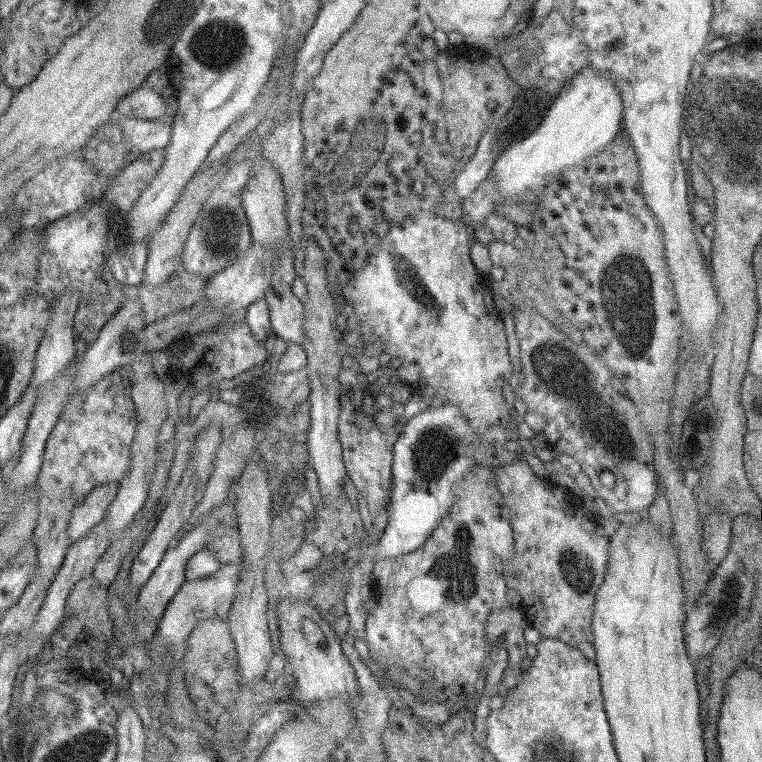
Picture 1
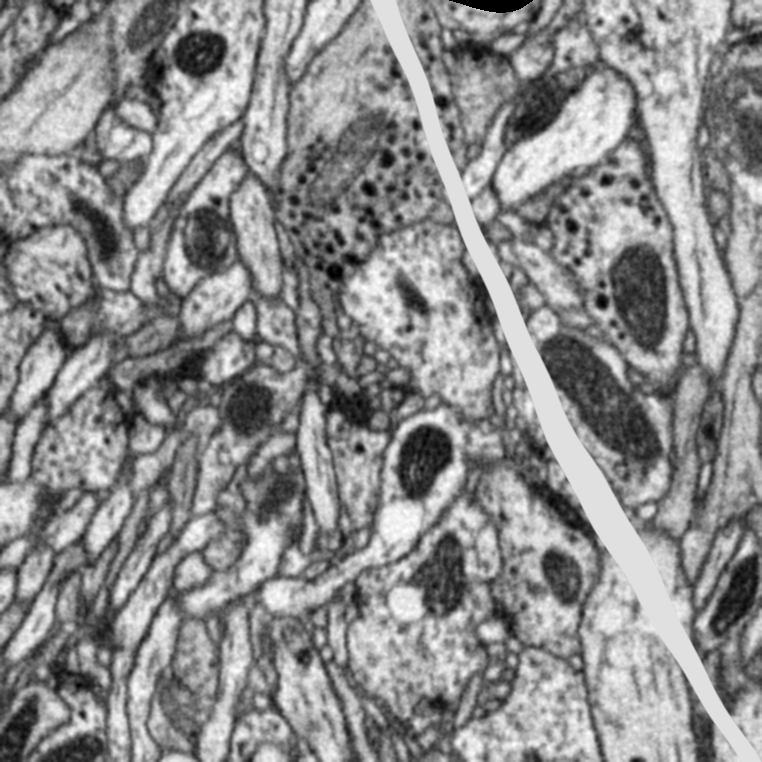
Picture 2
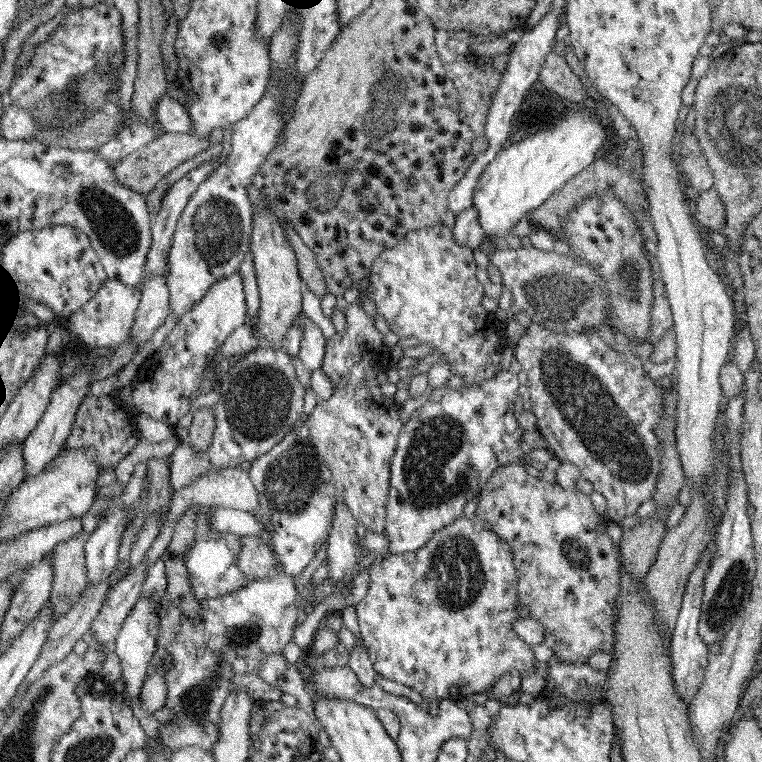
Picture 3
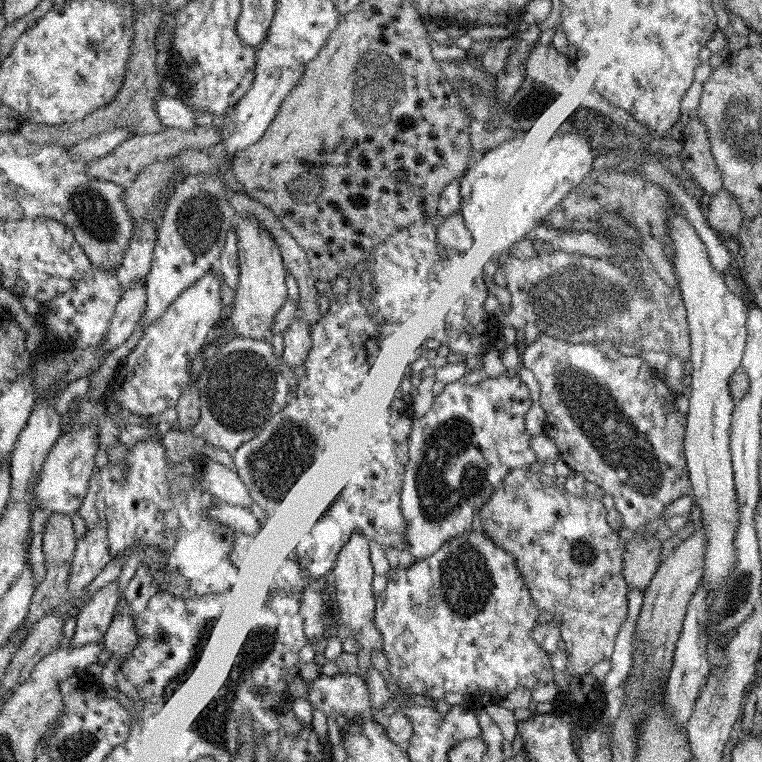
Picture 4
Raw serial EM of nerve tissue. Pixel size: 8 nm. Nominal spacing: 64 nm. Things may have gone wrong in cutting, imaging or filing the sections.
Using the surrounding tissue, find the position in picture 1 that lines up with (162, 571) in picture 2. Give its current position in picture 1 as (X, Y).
(174, 565)

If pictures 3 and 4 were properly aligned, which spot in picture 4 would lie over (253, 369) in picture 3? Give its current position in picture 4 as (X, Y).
(235, 358)

